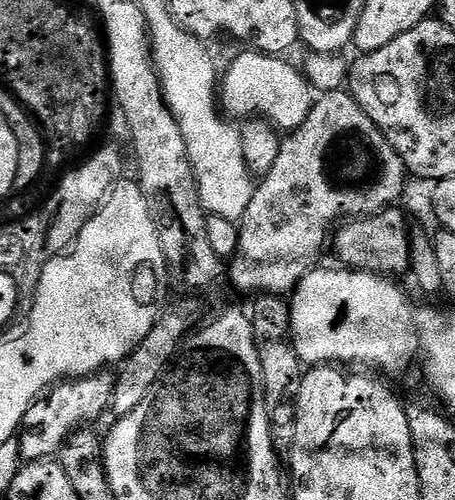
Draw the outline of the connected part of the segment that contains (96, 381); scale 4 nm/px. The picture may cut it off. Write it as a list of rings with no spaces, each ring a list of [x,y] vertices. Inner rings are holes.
[[[106,368],[97,371],[96,374],[87,374],[84,378],[66,378],[54,385],[40,400],[34,402],[33,407],[25,413],[25,419],[21,421],[19,437],[16,439],[21,449],[21,456],[25,462],[44,462],[60,455],[61,448],[65,441],[82,429],[86,424],[93,424],[93,421],[100,416],[104,410],[110,409],[113,401],[113,390],[117,387],[117,375],[112,369]]]

